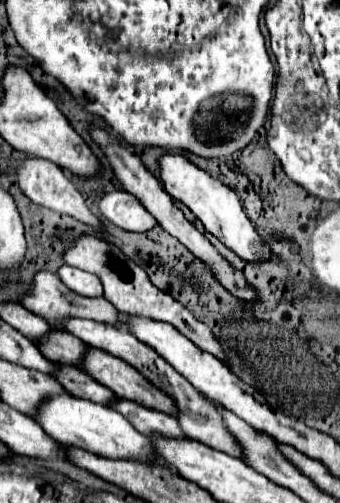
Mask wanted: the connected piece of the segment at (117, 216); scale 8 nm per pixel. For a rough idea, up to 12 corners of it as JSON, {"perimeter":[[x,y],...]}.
{"perimeter":[[126,191],[98,201],[104,219],[124,231],[144,233],[156,219]]}

